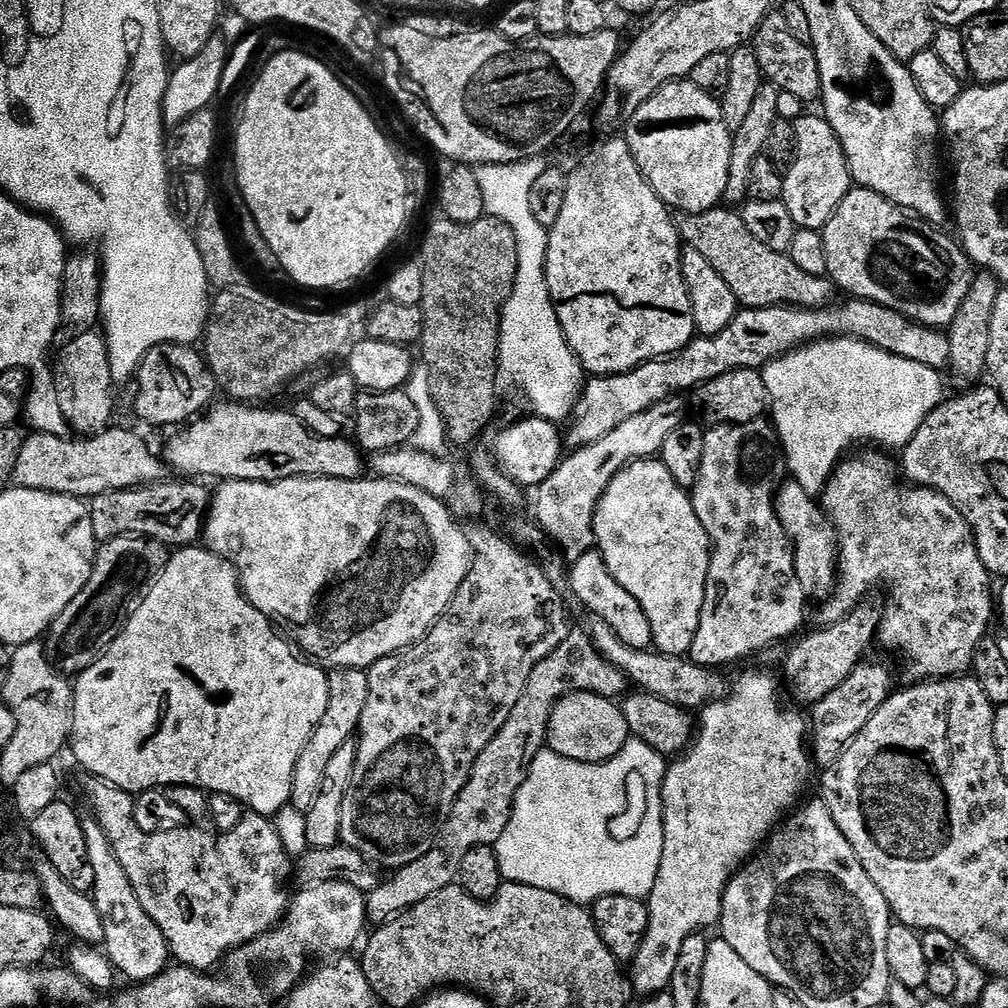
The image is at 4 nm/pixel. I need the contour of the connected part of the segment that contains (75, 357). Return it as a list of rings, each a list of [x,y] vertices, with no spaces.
[[[103,331],[76,332],[73,337],[73,340],[61,350],[56,364],[54,360],[54,375],[58,386],[58,398],[62,401],[62,410],[66,413],[71,431],[87,438],[102,432],[113,423],[112,415],[116,412],[116,388],[118,388],[118,382],[112,377],[108,341]]]

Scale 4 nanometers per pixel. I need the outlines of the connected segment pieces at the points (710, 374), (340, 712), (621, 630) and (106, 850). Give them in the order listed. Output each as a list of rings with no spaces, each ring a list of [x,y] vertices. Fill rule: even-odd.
[[[848,298],[845,301],[845,304],[836,302],[827,308],[781,306],[737,311],[726,330],[713,336],[697,335],[677,355],[646,361],[632,372],[589,379],[582,393],[584,416],[616,416],[616,420],[626,422],[626,418],[634,418],[634,414],[642,414],[642,410],[669,400],[671,396],[691,393],[700,385],[730,370],[760,370],[794,348],[802,348],[813,340],[833,336],[852,336],[855,340],[865,340],[868,344],[878,346],[878,350],[886,350],[898,358],[910,358],[914,362],[922,362],[922,366],[937,370],[948,368],[950,342],[941,329],[923,328],[921,324],[907,320],[902,314],[869,300]]]
[[[337,668],[328,677],[330,686],[330,702],[326,714],[322,714],[322,722],[314,730],[310,742],[296,770],[296,779],[292,783],[291,807],[299,812],[307,813],[314,802],[318,802],[318,794],[324,789],[329,779],[328,771],[336,760],[336,755],[348,744],[348,739],[357,735],[362,712],[366,710],[366,698],[370,698],[370,682],[368,673],[363,668]]]
[[[599,551],[582,554],[582,558],[575,560],[571,567],[572,592],[580,599],[581,606],[589,608],[595,619],[604,620],[606,626],[610,626],[610,630],[614,630],[616,637],[626,646],[639,652],[649,651],[653,647],[650,618],[646,618],[642,606],[638,606],[638,598],[634,598],[634,594],[629,594],[623,586],[618,586],[618,578],[610,574]]]
[[[94,818],[83,821],[83,834],[86,838],[88,861],[94,869],[95,886],[92,891],[93,902],[98,906],[98,914],[102,914],[102,922],[106,926],[106,953],[121,977],[128,982],[147,982],[153,980],[160,972],[170,964],[168,940],[158,930],[158,922],[146,914],[130,880],[126,876],[126,870],[118,862],[114,854],[112,843],[105,831]]]

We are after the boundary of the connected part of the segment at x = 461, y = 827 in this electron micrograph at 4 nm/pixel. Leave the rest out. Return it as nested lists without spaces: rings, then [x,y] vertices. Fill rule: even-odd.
[[[569,631],[562,646],[534,666],[534,674],[530,674],[530,682],[526,682],[526,690],[522,690],[522,698],[518,706],[514,706],[514,714],[506,718],[506,726],[502,726],[494,742],[478,754],[478,762],[474,762],[474,770],[470,770],[468,784],[462,794],[458,794],[451,816],[444,821],[436,837],[435,848],[418,858],[418,862],[395,869],[389,884],[387,881],[367,893],[368,920],[376,926],[386,924],[418,906],[418,902],[426,902],[426,898],[438,894],[438,890],[446,890],[457,883],[462,858],[466,858],[470,850],[478,850],[478,846],[495,846],[498,838],[502,838],[509,824],[513,823],[518,790],[529,776],[533,762],[545,751],[550,714],[563,696],[569,696],[571,692],[596,692],[600,696],[620,698],[629,688],[628,675],[596,649],[596,643],[587,631]]]

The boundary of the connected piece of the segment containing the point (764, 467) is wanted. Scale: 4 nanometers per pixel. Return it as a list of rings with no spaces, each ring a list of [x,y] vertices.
[[[767,419],[745,424],[717,424],[705,431],[702,462],[690,495],[694,510],[712,540],[712,561],[706,578],[700,629],[694,634],[690,653],[692,663],[720,670],[723,664],[736,664],[801,631],[806,597],[802,586],[798,586],[792,543],[776,513],[776,491],[785,480],[786,461],[780,436]]]

